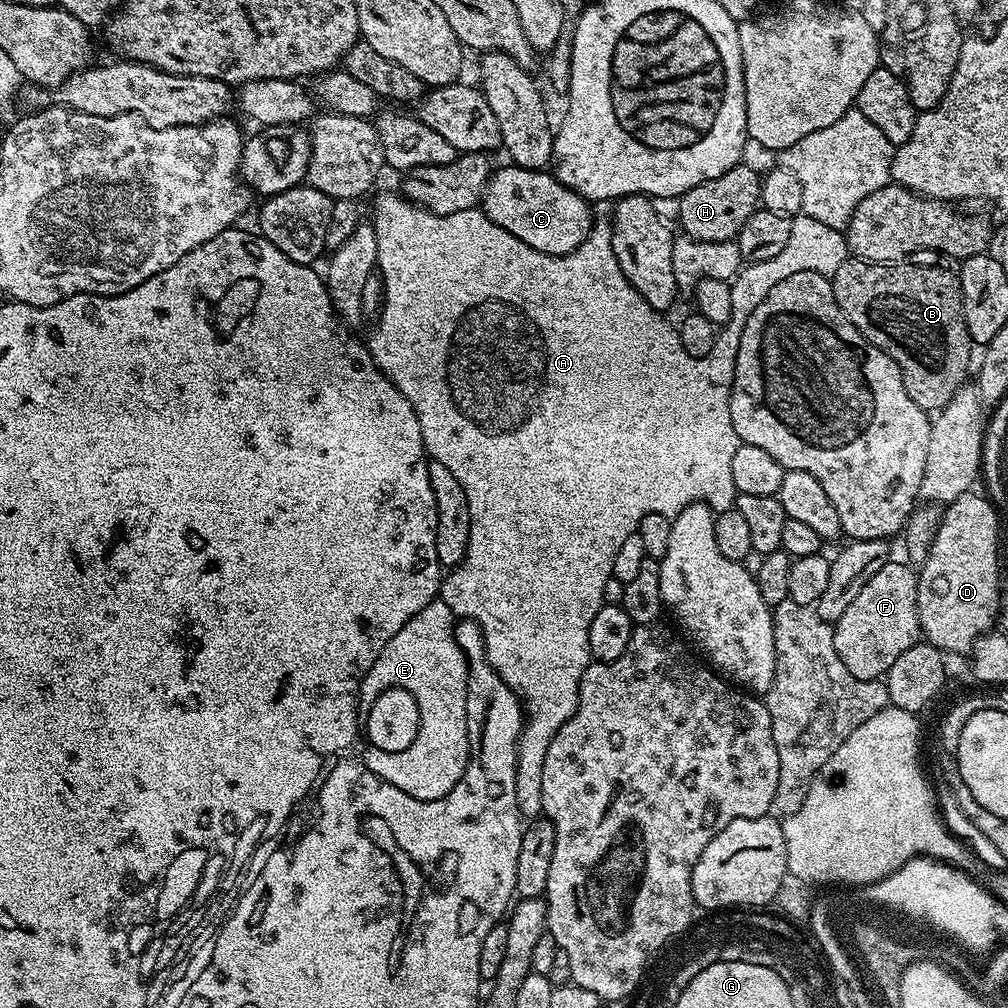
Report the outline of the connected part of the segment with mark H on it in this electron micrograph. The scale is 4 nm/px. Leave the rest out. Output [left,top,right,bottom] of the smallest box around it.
[679,162,761,242]

